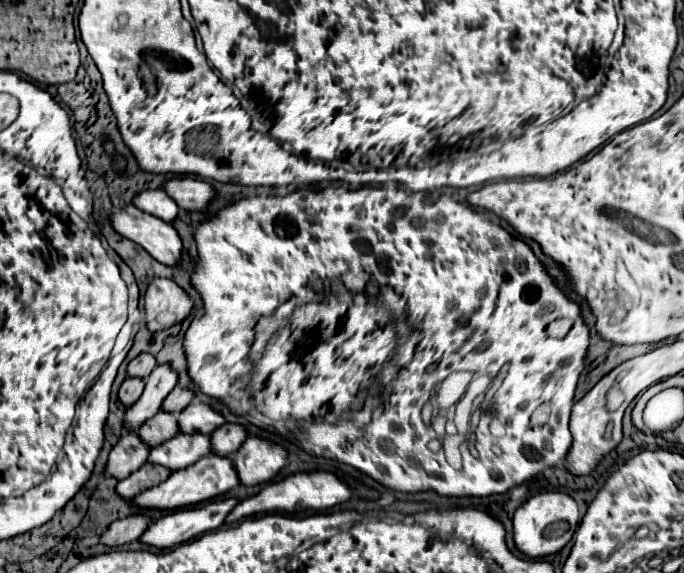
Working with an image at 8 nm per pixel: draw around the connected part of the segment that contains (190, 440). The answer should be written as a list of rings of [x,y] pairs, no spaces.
[[[176,434],[166,444],[150,450],[150,464],[160,464],[170,472],[192,466],[196,460],[210,454],[210,436],[202,434]]]

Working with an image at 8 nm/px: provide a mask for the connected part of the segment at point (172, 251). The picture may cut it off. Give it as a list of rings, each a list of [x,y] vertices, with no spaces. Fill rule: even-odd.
[[[126,204],[122,210],[114,210],[108,218],[114,232],[140,244],[158,262],[166,266],[178,264],[182,242],[168,222],[154,218],[132,204]]]

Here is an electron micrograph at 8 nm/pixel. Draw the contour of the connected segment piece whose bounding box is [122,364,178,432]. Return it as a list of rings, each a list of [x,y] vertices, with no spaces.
[[[160,364],[154,368],[154,372],[146,380],[146,388],[136,404],[132,404],[126,410],[124,416],[124,430],[136,432],[144,420],[150,420],[154,414],[160,412],[160,404],[166,398],[166,394],[176,386],[178,376],[168,364]]]

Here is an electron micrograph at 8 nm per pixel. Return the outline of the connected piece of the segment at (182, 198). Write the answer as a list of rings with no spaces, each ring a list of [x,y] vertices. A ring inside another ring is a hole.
[[[170,178],[162,184],[164,192],[184,210],[204,210],[204,206],[214,198],[214,190],[208,182],[196,178]]]

